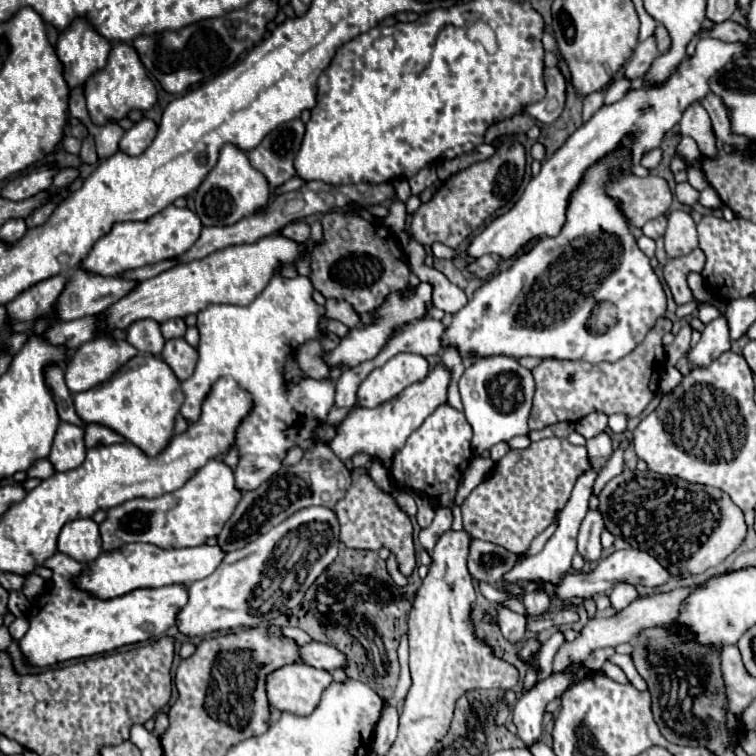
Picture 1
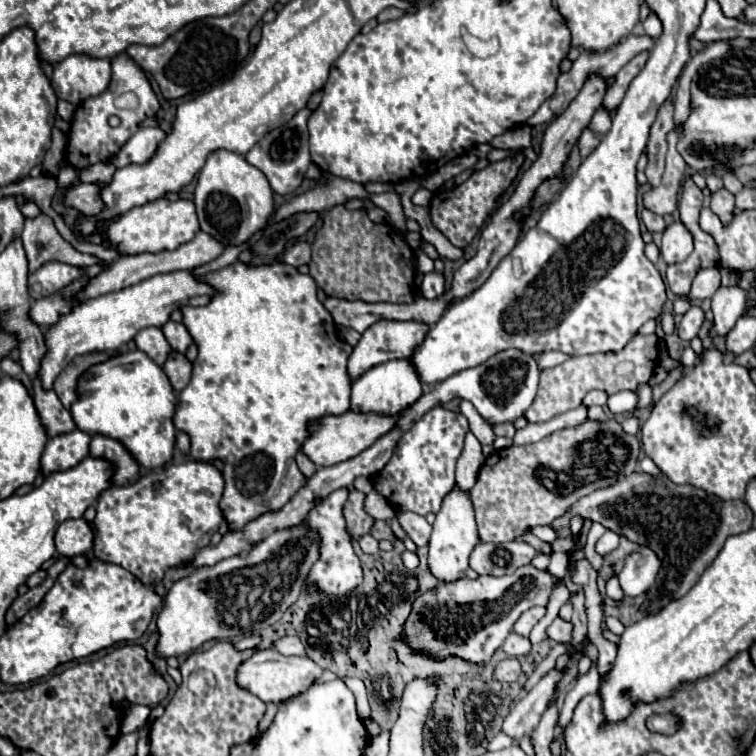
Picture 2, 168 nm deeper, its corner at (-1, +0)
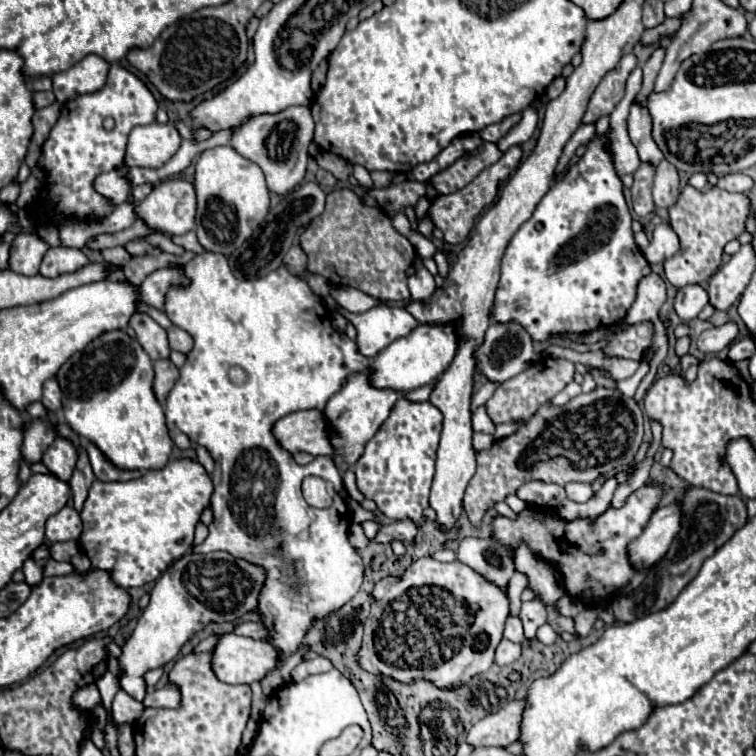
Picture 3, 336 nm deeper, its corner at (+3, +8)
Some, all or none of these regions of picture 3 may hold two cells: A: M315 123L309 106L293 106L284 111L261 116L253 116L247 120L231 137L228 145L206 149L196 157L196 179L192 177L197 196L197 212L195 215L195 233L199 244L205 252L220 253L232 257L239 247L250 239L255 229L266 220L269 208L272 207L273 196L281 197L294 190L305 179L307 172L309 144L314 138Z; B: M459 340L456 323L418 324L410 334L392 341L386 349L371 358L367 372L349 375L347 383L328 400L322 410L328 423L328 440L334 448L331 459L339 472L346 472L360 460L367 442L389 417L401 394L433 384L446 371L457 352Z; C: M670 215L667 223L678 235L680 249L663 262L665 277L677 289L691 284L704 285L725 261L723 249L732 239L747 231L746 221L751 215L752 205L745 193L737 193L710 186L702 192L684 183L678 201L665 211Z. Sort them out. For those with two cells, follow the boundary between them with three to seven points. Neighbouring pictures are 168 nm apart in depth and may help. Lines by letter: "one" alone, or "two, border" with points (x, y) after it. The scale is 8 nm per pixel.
A: two, border (228, 144), (244, 157), (251, 160), (262, 171), (267, 189), (272, 196)
B: two, border (367, 372), (367, 380), (373, 386), (376, 388), (389, 388), (400, 394)
C: one

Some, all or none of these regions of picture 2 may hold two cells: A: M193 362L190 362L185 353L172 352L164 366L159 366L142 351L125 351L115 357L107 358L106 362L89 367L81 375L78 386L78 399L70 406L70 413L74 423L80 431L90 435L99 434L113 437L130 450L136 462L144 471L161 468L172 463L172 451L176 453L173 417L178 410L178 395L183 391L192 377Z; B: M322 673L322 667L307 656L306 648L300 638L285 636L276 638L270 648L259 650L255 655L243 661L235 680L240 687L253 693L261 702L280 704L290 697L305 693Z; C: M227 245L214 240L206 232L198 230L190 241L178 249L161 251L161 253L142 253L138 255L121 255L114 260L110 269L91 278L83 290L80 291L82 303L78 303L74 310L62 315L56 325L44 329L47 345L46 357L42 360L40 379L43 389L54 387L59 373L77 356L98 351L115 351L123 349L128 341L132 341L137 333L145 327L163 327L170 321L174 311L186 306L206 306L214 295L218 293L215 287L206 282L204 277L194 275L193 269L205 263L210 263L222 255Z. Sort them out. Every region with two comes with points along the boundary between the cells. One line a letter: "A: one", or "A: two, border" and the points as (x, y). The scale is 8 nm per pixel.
A: two, border (163, 366), (163, 372), (171, 386), (178, 392)
B: two, border (271, 647), (274, 647), (282, 654), (306, 656)
C: two, border (192, 270), (181, 269), (171, 272), (160, 272), (117, 290), (82, 300)

